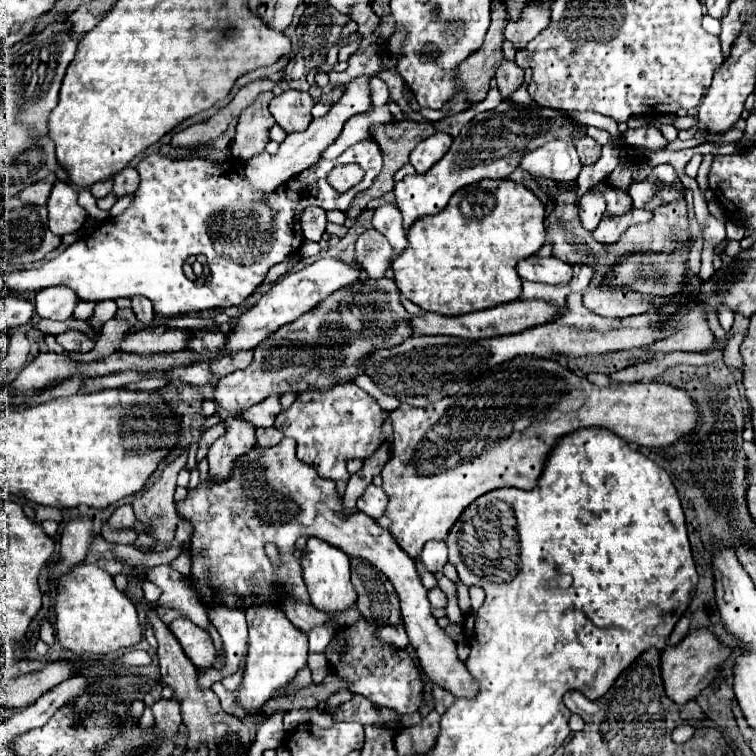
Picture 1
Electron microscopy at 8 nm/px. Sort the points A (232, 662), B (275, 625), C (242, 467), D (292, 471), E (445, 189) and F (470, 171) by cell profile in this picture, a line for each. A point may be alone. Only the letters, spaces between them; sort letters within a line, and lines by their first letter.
A
B
C D
E F

